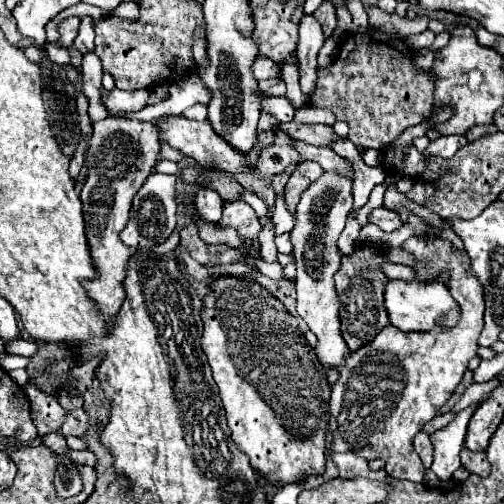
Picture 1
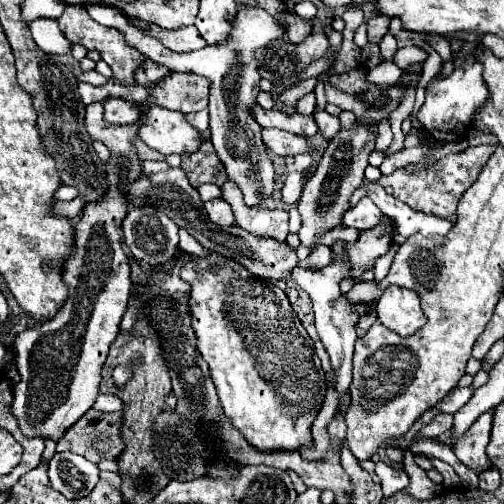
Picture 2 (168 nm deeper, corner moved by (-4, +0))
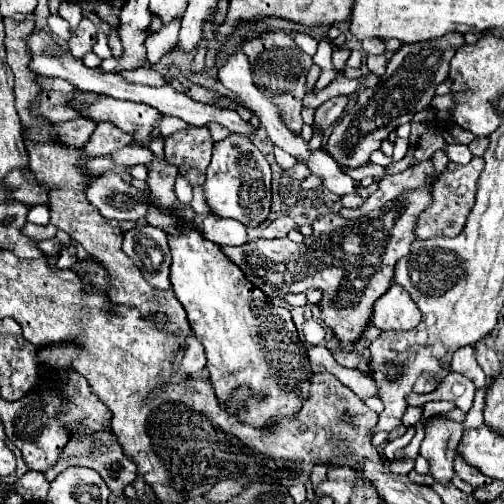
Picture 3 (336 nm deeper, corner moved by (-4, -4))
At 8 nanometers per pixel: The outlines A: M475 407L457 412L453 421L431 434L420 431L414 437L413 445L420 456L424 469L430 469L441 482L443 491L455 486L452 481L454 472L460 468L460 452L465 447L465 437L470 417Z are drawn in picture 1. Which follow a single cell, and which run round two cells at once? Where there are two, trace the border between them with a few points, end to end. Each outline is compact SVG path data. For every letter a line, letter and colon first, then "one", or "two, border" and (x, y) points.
A: two, border (431, 435), (431, 444), (433, 446), (431, 467)

